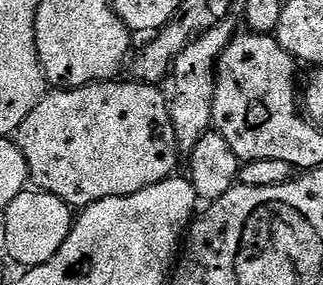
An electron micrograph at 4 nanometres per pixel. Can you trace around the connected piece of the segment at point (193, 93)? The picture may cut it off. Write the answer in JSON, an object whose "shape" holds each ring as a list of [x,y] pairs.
{"shape":[[[220,21],[212,25],[212,29],[204,29],[174,59],[174,65],[168,76],[168,102],[172,129],[179,145],[193,145],[211,130],[214,118],[212,105],[214,104],[214,85],[216,82],[216,66],[222,50],[234,40],[236,28],[230,21]]]}

